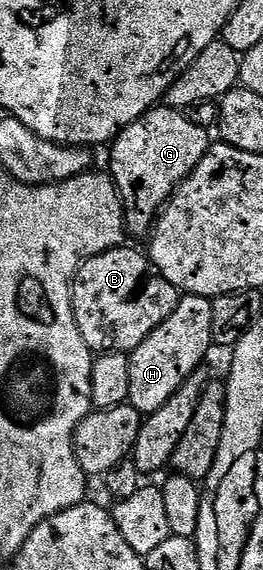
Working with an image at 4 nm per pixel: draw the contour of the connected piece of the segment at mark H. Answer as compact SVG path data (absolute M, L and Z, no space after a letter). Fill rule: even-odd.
M181 295L178 306L170 318L162 322L138 347L128 356L128 365L130 366L130 394L127 403L131 404L141 414L157 412L180 387L194 374L194 370L205 363L204 355L208 348L213 347L212 342L212 300L206 296Z

